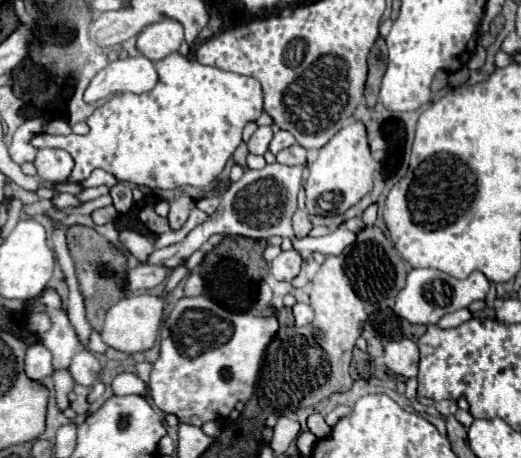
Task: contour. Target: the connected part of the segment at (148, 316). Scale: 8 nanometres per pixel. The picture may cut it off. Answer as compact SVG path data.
M142 294L142 296L126 296L118 304L114 304L106 312L106 322L100 332L104 344L110 348L116 348L126 354L136 354L136 352L146 352L154 346L158 338L158 328L164 316L164 300L158 296Z

